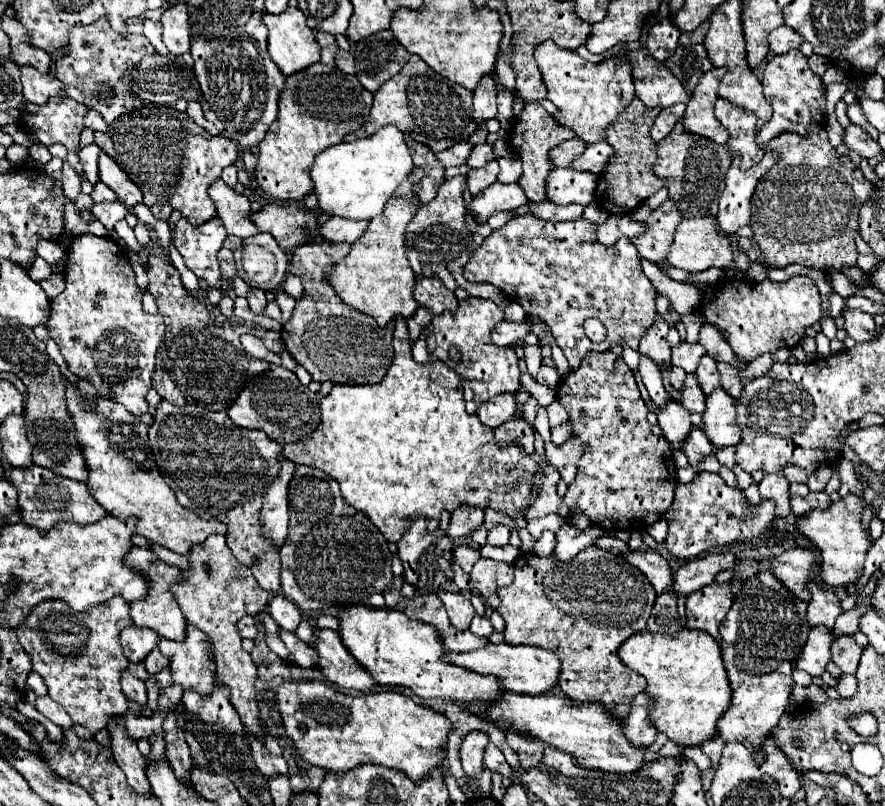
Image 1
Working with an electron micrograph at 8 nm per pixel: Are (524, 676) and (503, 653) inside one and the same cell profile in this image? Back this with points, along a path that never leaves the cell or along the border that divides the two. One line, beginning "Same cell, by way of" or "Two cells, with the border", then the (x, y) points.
Same cell, by way of (525, 671)

